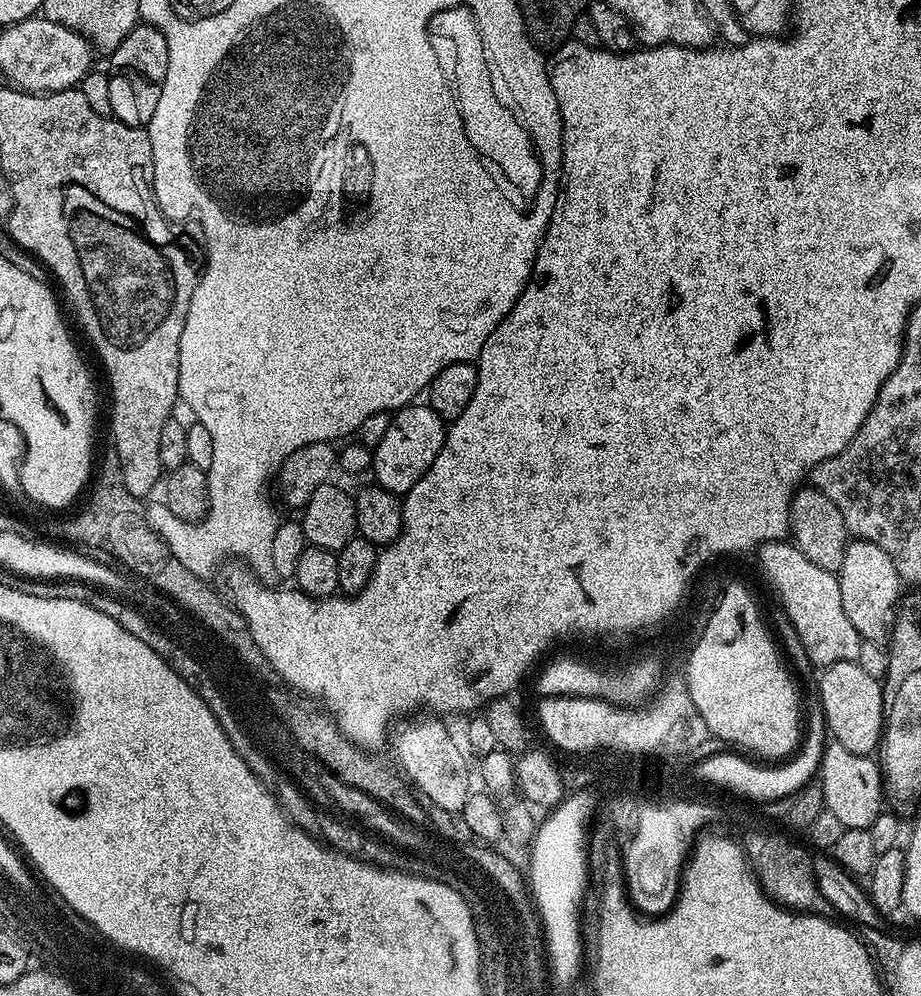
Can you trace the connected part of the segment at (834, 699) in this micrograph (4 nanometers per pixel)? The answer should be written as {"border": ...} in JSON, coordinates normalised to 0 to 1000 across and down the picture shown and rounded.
{"border":[[[924,663],[894,672],[890,678],[890,702],[898,734],[909,747],[927,757],[941,759],[955,750],[960,734],[960,693],[957,684],[945,681],[936,669]]]}

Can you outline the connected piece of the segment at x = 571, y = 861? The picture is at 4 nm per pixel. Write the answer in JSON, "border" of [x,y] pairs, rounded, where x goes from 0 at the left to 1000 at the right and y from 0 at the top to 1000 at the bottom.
{"border":[[[637,797],[628,798],[624,802],[613,799],[596,814],[591,828],[578,842],[575,895],[586,918],[597,977],[605,984],[621,984],[621,976],[625,976],[625,964],[632,959],[632,936],[621,934],[632,934],[632,924],[625,919],[630,916],[630,903],[634,900],[634,883],[638,880],[638,867],[634,864],[636,844],[633,841],[631,826],[638,820],[643,809],[644,804]]]}

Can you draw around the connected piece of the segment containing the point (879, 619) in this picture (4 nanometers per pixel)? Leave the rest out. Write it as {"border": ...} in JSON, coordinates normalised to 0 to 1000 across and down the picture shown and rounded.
{"border":[[[926,541],[919,552],[919,560],[914,560],[908,583],[910,592],[914,592],[914,609],[919,612],[919,620],[923,620],[934,642],[960,647],[969,638],[975,615],[973,605],[977,602],[979,589],[975,572],[971,572],[971,564],[966,564],[966,556],[949,544]]]}

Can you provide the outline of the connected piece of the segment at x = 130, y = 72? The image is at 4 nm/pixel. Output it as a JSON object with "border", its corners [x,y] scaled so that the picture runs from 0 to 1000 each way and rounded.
{"border":[[[152,22],[122,51],[119,60],[122,68],[117,72],[117,81],[122,116],[137,127],[156,129],[163,118],[167,118],[167,110],[172,107],[172,98],[176,98],[176,86],[180,82],[180,38],[173,28]]]}

